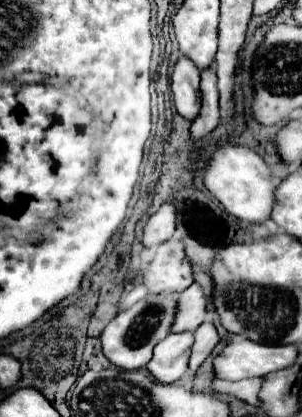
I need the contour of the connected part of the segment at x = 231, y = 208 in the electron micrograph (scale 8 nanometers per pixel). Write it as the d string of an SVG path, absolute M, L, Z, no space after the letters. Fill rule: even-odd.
M227 143L211 157L211 163L205 173L205 187L221 201L229 215L249 223L265 223L271 217L271 209L275 205L275 181L271 175L269 165L251 149L241 145Z

